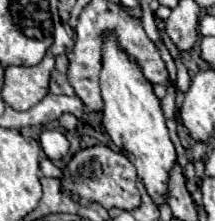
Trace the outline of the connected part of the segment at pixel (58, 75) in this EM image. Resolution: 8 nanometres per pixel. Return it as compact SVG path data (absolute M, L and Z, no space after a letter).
M65 54L57 56L57 66L55 70L51 72L51 86L49 86L49 92L53 94L65 94L65 96L75 96L75 90L71 88L69 80L67 80L67 66L69 66L69 60Z

